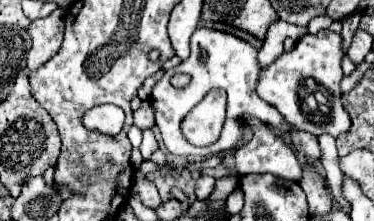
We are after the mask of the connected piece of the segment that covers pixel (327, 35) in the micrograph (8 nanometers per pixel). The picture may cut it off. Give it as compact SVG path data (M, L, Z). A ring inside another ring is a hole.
M320 30L316 34L304 34L294 50L282 54L278 60L274 60L270 66L262 68L258 78L258 96L266 100L270 106L274 106L288 124L312 132L316 136L320 134L332 134L338 138L340 134L348 132L350 118L340 102L340 80L342 80L342 38L340 34L332 30ZM310 92L316 96L316 100L322 100L322 96L328 100L326 114L318 114L318 120L310 120L302 108L302 94Z

